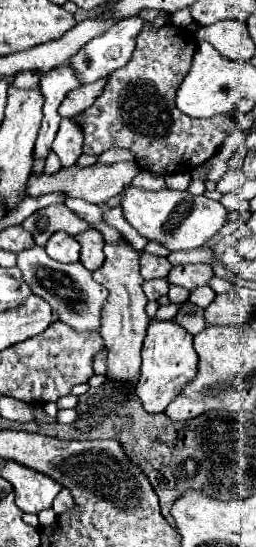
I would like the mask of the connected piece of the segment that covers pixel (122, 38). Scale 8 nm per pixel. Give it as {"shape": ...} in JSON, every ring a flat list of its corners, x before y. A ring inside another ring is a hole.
{"shape":[[129,17,113,25,103,35,91,39,73,59,71,65,79,73,79,81,93,83,99,77,123,67,135,49,135,39,145,27,145,19]]}

